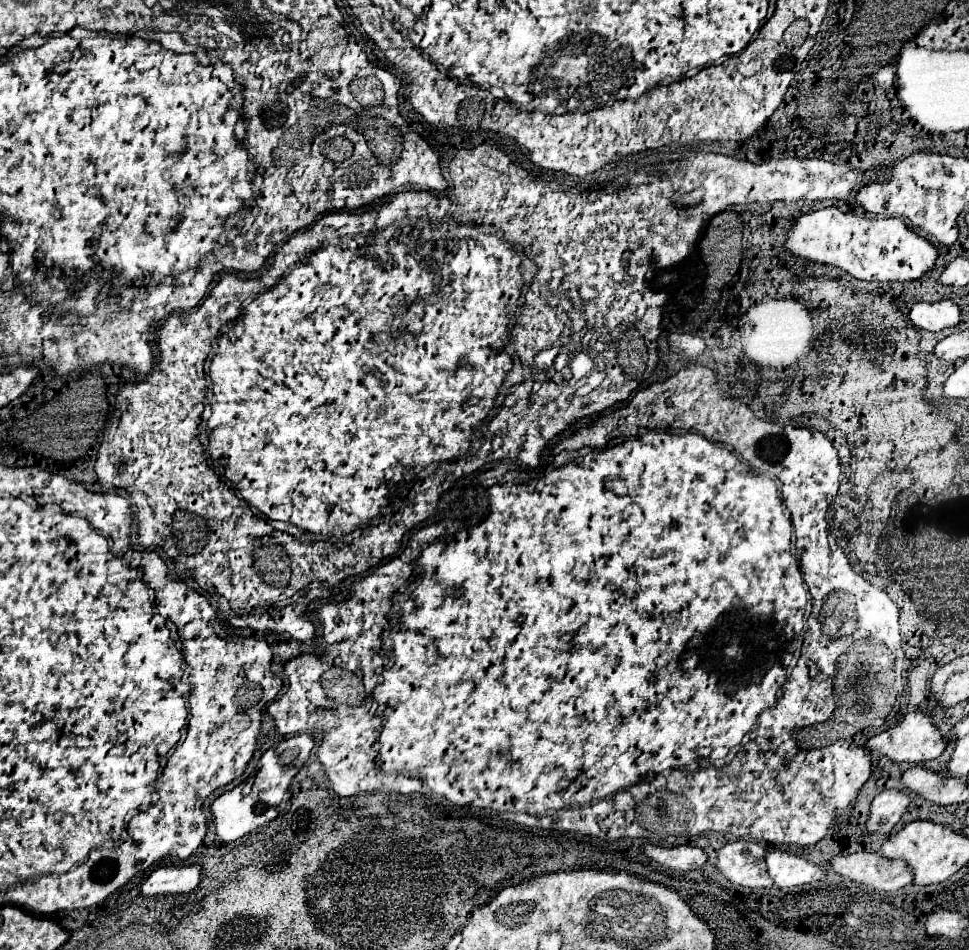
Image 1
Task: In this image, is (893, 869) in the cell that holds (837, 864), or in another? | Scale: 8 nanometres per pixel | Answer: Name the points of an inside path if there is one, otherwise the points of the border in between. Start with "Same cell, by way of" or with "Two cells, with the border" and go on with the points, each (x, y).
Same cell, by way of (876, 877)

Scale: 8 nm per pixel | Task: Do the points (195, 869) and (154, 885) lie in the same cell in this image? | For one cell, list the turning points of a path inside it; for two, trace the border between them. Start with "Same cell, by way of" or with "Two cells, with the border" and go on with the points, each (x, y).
Same cell, by way of (163, 887)

